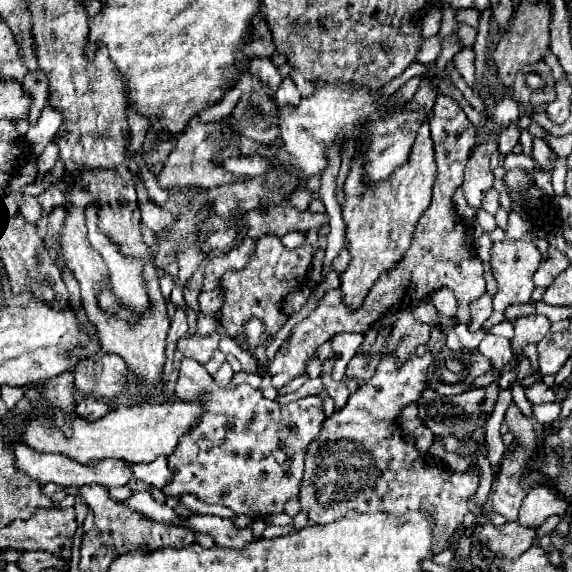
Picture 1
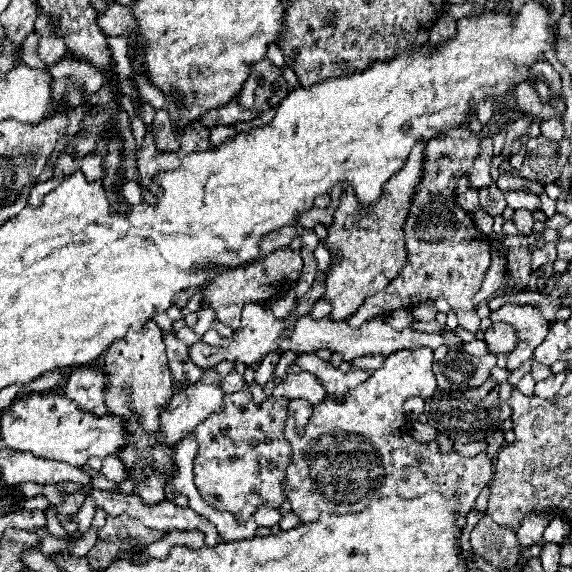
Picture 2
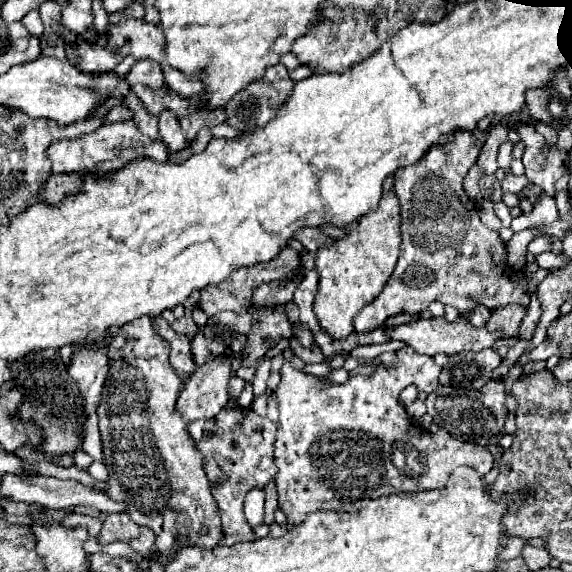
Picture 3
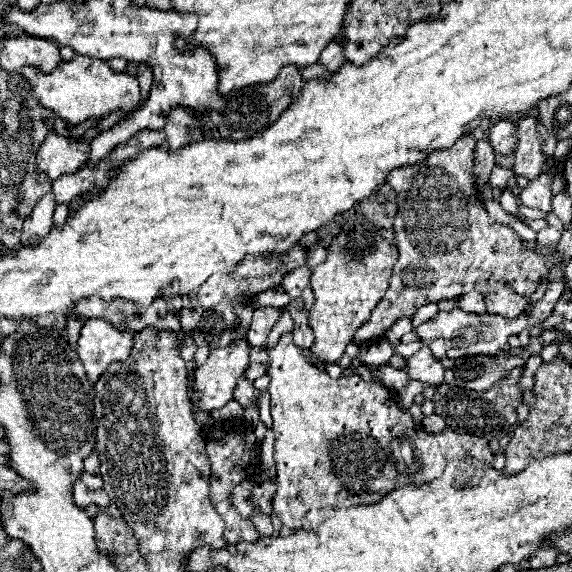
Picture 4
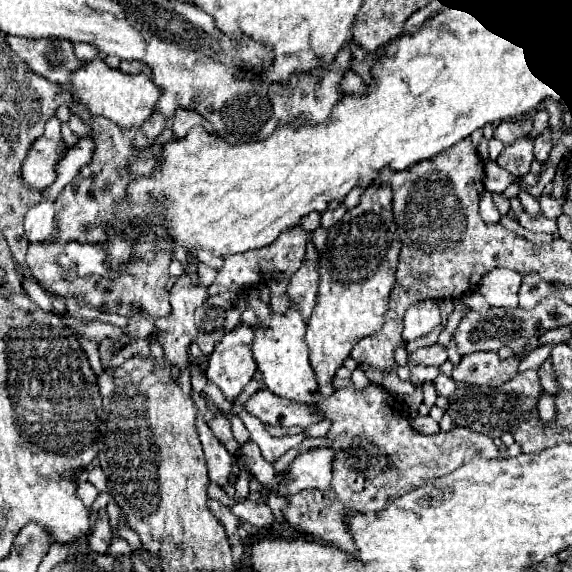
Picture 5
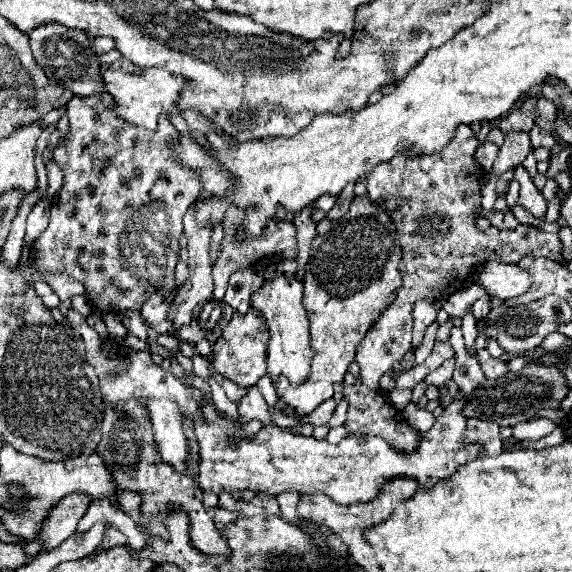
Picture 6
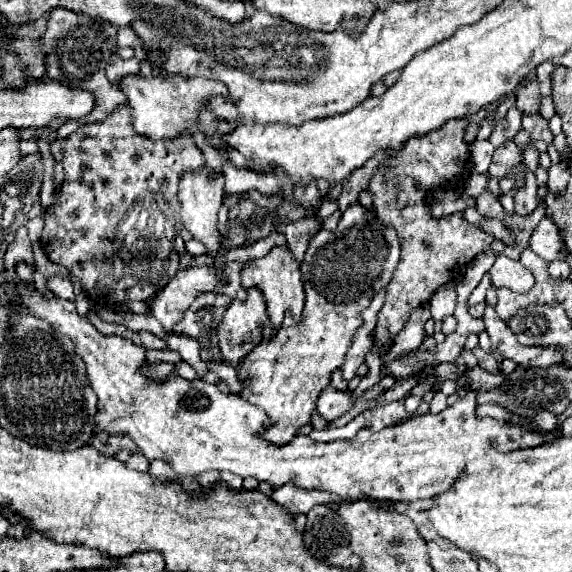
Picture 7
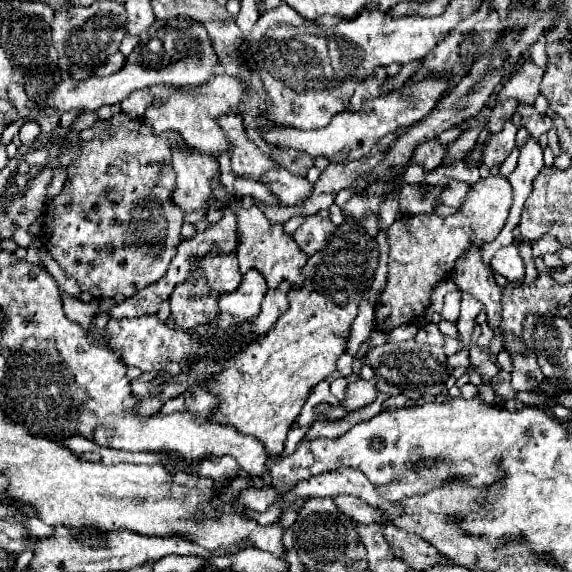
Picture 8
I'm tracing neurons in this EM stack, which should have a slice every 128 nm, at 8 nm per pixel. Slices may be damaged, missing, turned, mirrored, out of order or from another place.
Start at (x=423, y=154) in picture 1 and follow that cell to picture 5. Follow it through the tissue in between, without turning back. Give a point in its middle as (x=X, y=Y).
(x=359, y=264)

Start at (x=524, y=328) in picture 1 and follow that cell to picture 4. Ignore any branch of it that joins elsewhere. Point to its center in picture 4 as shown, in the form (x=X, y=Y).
(x=448, y=246)

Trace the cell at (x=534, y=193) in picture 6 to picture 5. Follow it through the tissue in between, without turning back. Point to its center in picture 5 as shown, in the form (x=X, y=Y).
(x=537, y=224)

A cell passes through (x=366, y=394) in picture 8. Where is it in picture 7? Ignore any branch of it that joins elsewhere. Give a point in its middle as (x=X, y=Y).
(x=332, y=405)

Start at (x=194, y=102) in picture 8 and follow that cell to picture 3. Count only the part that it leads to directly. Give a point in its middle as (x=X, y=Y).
(x=47, y=88)

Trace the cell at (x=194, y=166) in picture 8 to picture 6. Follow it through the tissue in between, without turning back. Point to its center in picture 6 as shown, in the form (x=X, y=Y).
(x=198, y=288)

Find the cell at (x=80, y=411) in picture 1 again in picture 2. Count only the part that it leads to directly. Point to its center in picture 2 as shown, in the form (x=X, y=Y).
(x=86, y=387)

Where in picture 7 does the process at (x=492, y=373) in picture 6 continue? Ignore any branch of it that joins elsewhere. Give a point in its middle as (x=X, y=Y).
(x=486, y=361)

